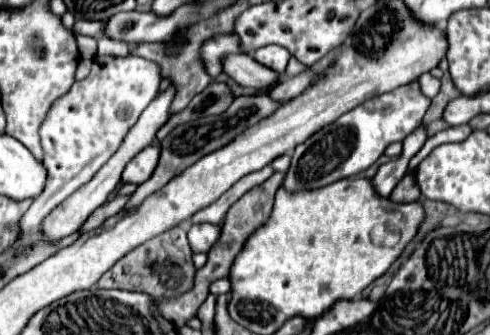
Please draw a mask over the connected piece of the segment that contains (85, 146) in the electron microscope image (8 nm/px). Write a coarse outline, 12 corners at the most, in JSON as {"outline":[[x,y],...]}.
{"outline":[[95,56],[41,126],[47,188],[19,222],[39,228],[117,152],[161,74]]}

